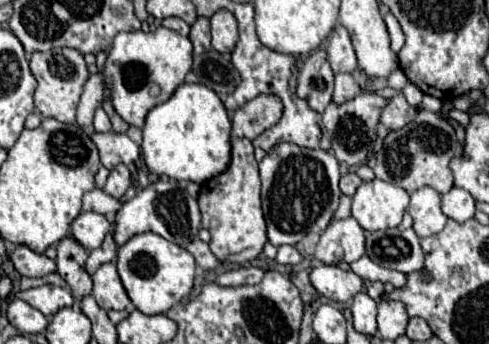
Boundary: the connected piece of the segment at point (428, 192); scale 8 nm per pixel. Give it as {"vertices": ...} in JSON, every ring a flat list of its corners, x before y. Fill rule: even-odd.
{"vertices":[[431,187,413,191,407,211,413,217,413,229,419,237,435,235,445,227,447,217,441,211,441,195]]}

